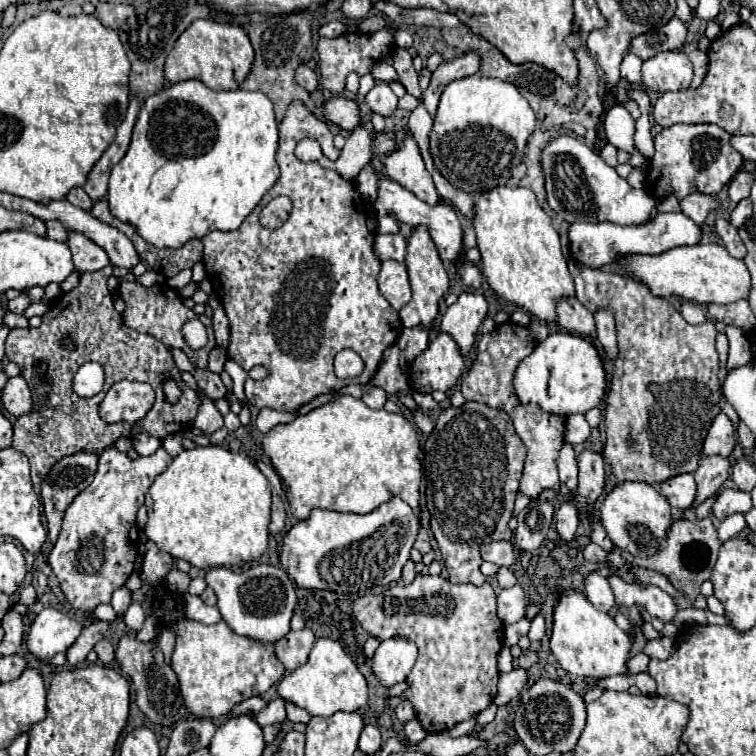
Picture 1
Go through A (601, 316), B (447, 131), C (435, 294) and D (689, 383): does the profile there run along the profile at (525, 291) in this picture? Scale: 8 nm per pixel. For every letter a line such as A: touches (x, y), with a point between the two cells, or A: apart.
A: apart
B: touches (490, 189)
C: apart
D: touches (571, 276)

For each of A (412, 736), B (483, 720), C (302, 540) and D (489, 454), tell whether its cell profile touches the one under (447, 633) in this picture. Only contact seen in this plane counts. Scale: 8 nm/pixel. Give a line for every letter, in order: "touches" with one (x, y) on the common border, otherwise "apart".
A: touches (422, 725)
B: touches (485, 709)
C: touches (391, 584)
D: touches (465, 583)

